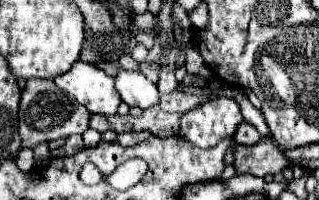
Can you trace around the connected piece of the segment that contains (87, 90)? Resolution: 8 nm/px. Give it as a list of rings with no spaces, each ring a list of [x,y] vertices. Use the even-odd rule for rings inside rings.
[[[78,60],[66,74],[54,78],[54,82],[92,114],[114,116],[122,102],[114,86],[114,78],[94,64],[84,64]]]

